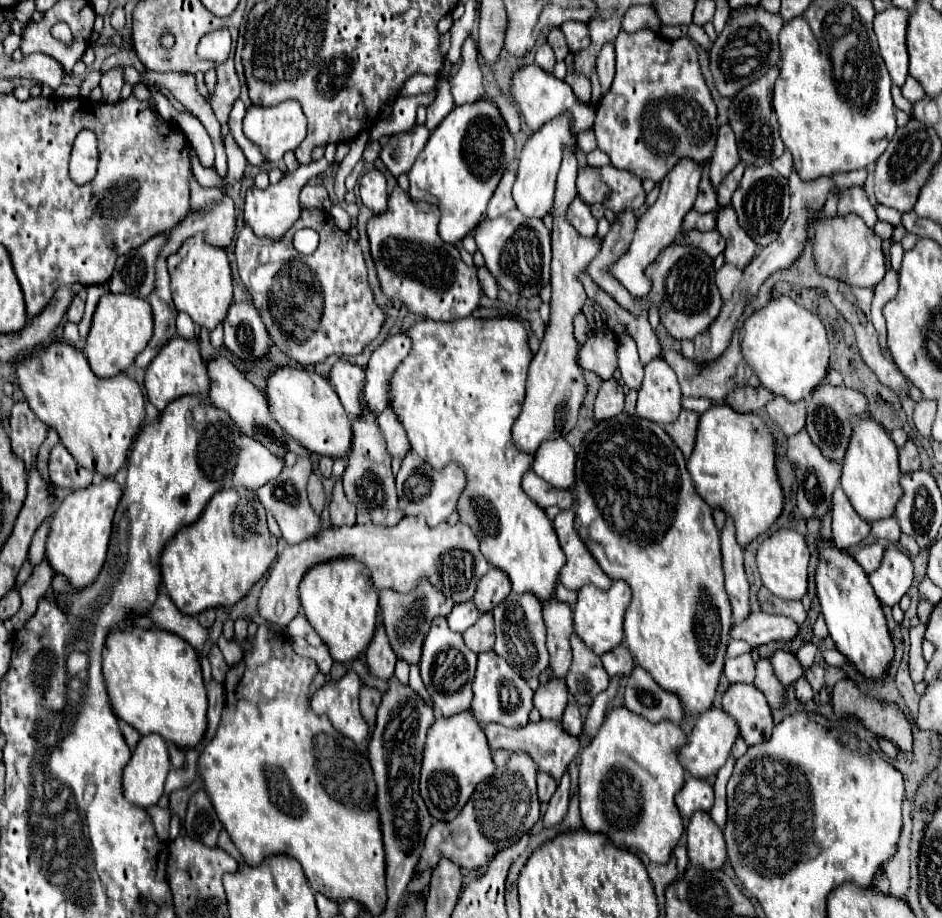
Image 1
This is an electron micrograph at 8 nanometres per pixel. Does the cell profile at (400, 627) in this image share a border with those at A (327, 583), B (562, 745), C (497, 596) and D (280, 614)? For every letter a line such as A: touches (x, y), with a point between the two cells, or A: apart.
A: touches (379, 605)
B: apart
C: apart
D: touches (416, 587)

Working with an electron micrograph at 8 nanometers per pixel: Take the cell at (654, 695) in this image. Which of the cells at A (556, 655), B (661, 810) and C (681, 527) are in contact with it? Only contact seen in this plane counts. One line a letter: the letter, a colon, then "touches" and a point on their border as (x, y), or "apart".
A: apart
B: touches (649, 720)
C: touches (663, 688)

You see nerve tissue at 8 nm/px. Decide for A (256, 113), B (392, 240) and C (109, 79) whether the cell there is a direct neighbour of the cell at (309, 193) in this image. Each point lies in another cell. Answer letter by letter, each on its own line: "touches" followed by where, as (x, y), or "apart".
A: apart
B: apart
C: apart

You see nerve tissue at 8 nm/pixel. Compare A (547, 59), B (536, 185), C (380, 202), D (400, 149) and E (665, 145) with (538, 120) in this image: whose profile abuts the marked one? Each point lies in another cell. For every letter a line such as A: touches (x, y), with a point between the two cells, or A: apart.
A: touches (543, 68)
B: touches (559, 116)
C: apart
D: apart
E: touches (594, 119)

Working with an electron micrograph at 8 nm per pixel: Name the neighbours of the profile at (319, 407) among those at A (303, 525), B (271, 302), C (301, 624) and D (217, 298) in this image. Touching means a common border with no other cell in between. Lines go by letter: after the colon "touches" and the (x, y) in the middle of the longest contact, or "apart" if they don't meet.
A: touches (301, 445)
B: touches (303, 367)
C: apart
D: apart

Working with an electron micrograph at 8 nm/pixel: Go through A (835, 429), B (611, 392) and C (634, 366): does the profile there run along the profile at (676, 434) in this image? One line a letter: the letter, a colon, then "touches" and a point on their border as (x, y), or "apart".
A: apart
B: apart
C: apart

